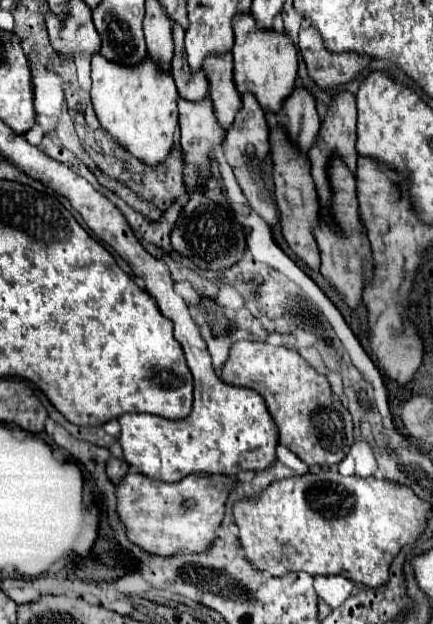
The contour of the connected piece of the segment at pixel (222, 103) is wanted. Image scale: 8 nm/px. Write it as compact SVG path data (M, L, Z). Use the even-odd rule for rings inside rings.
M232 54L208 58L204 62L204 72L206 72L208 84L210 84L208 96L212 98L216 120L220 122L220 126L224 130L228 130L228 126L232 126L232 122L242 106L240 94L234 86L234 78L232 78Z

